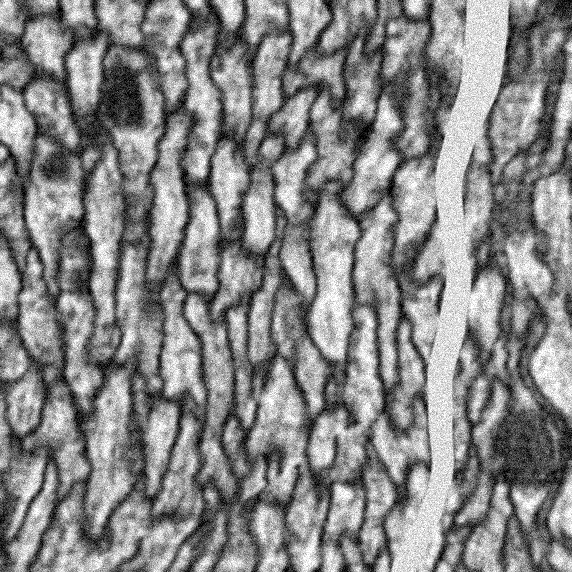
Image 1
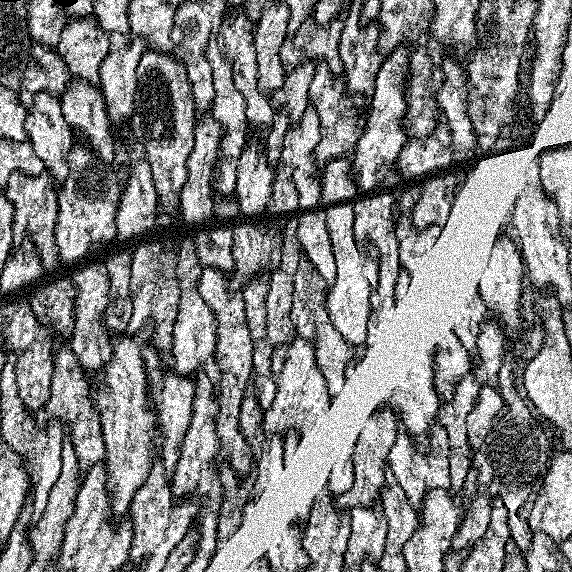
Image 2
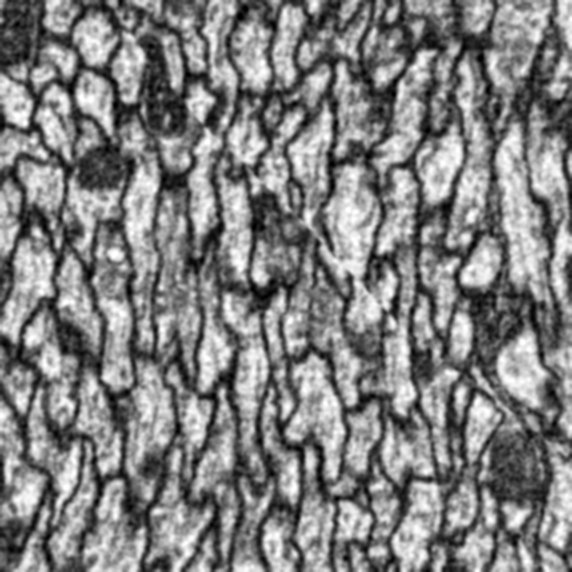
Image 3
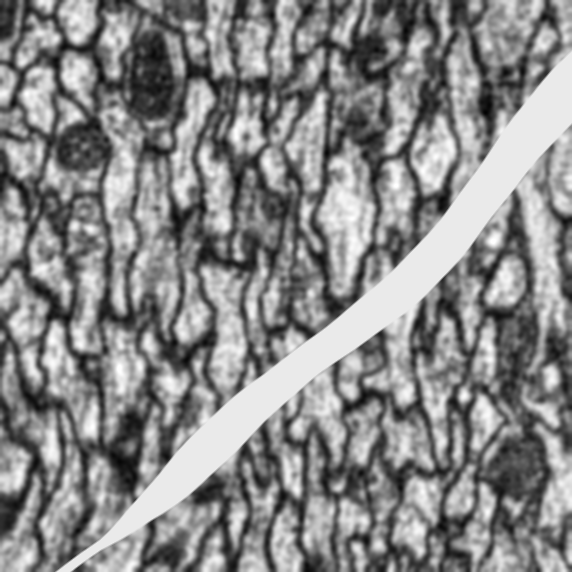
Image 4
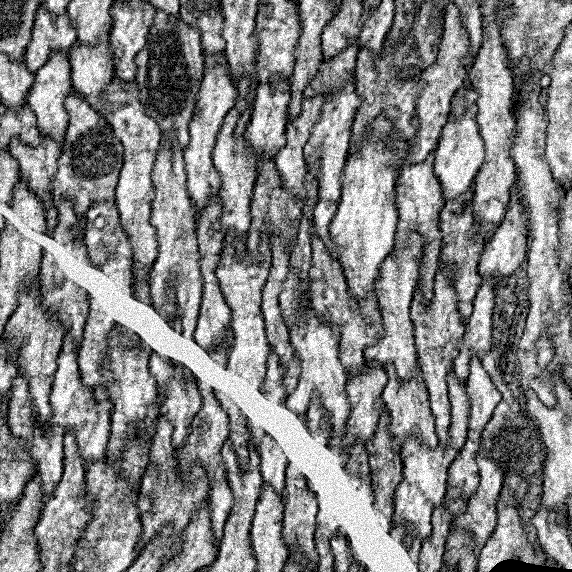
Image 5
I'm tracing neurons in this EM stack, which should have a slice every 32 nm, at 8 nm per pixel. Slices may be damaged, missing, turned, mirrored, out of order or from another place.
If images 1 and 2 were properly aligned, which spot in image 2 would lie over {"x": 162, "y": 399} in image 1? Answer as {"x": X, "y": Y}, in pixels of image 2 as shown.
{"x": 175, "y": 378}

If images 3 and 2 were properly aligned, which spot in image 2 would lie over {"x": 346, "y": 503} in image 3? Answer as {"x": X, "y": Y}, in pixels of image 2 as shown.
{"x": 361, "y": 510}

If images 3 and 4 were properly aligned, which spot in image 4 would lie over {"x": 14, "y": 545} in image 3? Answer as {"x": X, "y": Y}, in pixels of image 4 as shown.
{"x": 2, "y": 532}

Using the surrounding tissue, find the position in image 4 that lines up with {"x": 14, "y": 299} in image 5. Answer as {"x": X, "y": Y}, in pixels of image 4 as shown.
{"x": 2, "y": 269}

